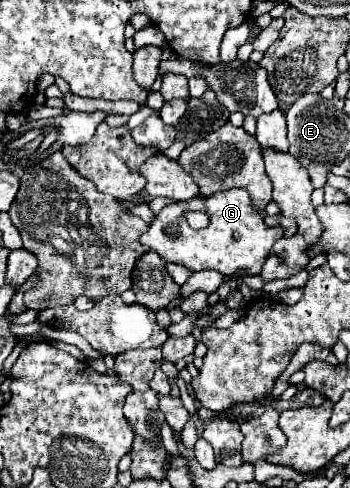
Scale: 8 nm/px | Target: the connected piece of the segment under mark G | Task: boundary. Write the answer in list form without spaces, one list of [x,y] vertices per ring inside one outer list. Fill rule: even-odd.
[[[224,190],[214,196],[196,196],[190,202],[176,202],[162,208],[152,220],[148,232],[142,234],[140,242],[158,252],[164,262],[184,264],[194,272],[214,268],[226,276],[234,276],[240,270],[254,276],[260,274],[262,264],[278,238],[282,238],[282,228],[270,228],[264,224],[262,214],[252,206],[246,190]],[[188,210],[206,212],[210,218],[208,226],[202,230],[192,230],[184,218]]]

